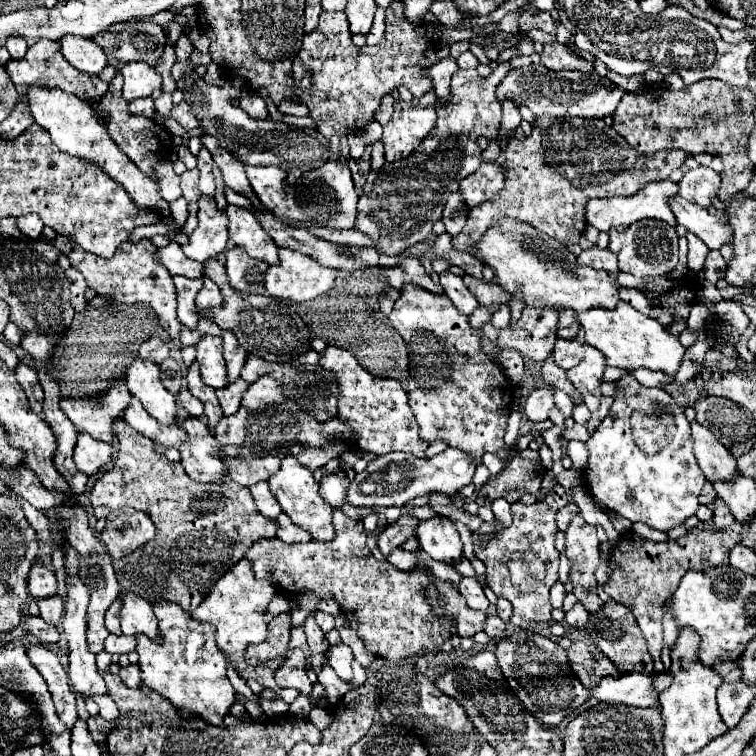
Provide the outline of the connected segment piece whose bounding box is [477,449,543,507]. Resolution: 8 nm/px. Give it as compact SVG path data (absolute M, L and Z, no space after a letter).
M525 449L517 453L505 469L491 477L479 491L477 503L489 505L497 497L505 497L509 503L517 503L523 493L537 493L543 481L543 463L539 453L533 449Z

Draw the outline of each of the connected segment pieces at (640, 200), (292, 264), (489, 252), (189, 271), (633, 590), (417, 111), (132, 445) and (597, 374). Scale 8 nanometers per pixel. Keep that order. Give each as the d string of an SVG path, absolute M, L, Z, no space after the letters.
M661 179L661 181L651 181L645 185L645 189L641 189L639 193L635 193L633 197L607 197L607 199L591 199L585 205L585 221L587 225L597 227L599 231L609 231L611 227L617 227L617 231L627 229L631 223L639 221L639 219L663 219L669 225L677 225L673 219L673 213L669 211L667 205L667 197L677 193L677 183L669 181L669 179Z
M279 247L279 265L267 269L265 287L273 297L291 299L291 301L301 303L301 301L309 301L309 299L315 299L315 297L327 293L335 285L335 277L337 277L337 269L323 267L313 257L309 257L301 251Z
M501 217L489 227L481 239L473 245L473 255L495 271L497 281L513 295L521 289L527 305L533 307L563 307L575 311L589 311L593 307L615 309L619 299L619 283L607 271L597 271L587 265L579 265L573 255L557 239L545 235L529 223Z
M169 243L167 247L159 249L159 259L167 267L171 275L185 275L185 277L201 277L203 275L203 263L197 263L181 251L177 243Z
M699 523L699 527L689 529L687 535L667 543L655 543L649 539L633 539L633 537L619 539L619 549L613 551L609 559L611 577L603 589L611 595L611 599L623 603L637 617L637 623L647 639L647 647L653 661L659 659L663 647L661 615L665 601L673 593L673 583L679 583L687 569L707 569L707 567L727 565L729 551L733 549L733 545L739 543L739 533L741 533L739 523L735 523L725 531L715 531L711 529L709 523Z
M397 101L391 121L383 127L385 159L389 163L401 161L413 153L413 149L423 141L433 129L437 113L433 107L419 107L411 101Z
M123 419L115 421L113 429L115 429L115 449L117 449L115 461L113 467L103 471L101 477L97 477L97 481L93 483L93 489L89 493L91 505L93 507L105 505L111 511L124 507L145 511L157 527L157 535L153 539L155 543L149 543L157 547L145 545L133 551L131 555L127 555L125 559L113 561L117 581L123 591L137 591L137 595L149 599L151 603L155 599L175 601L185 611L191 613L203 603L207 589L211 589L213 583L217 583L217 579L221 579L221 575L229 571L229 567L233 567L233 563L237 563L237 559L241 559L257 539L277 535L277 523L261 515L257 511L257 505L253 503L249 489L237 485L233 479L229 479L229 475L223 475L213 483L199 483L195 479L189 479L181 463L171 463L165 455L155 453L153 441L149 441L149 437L129 427Z
M585 345L583 361L567 371L569 381L573 381L573 385L581 391L583 401L591 413L599 409L603 371L605 371L605 355L601 355L601 351L597 351L591 345Z

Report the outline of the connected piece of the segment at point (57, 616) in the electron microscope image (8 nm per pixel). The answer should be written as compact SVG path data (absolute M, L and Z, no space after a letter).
M49 597L49 599L39 599L39 617L49 623L49 625L59 625L63 617L63 601L61 597Z

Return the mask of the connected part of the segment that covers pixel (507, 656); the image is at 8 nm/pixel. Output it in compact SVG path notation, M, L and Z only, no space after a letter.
M517 631L497 643L495 655L511 691L517 693L521 703L545 727L557 727L575 707L583 705L589 697L589 689L577 681L573 671L569 671L565 651L551 639L529 631Z

